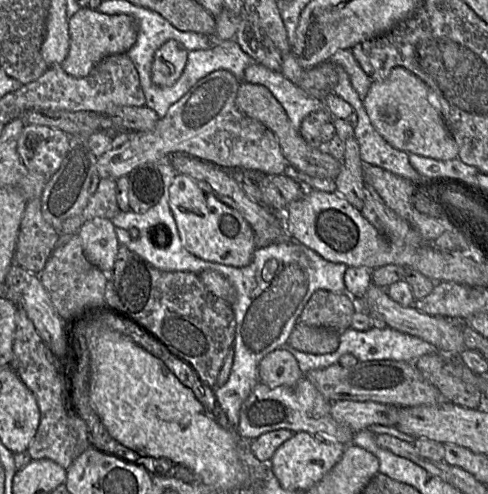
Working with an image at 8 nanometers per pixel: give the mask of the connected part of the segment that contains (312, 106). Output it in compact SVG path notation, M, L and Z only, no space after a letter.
M260 64L249 65L243 82L265 86L284 108L292 126L300 130L303 119L321 109L324 103L308 95L287 79L282 71L274 71Z

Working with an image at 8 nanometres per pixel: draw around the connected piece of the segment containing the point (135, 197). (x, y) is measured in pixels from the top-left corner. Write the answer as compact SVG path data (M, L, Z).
M144 163L135 167L128 174L128 179L130 211L142 214L159 202L164 184L157 163Z

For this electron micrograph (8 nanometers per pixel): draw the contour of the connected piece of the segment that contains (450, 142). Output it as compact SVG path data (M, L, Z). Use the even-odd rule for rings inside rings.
M395 67L383 80L371 81L363 104L375 129L393 148L441 161L458 159L458 145L435 107L428 86L404 67Z

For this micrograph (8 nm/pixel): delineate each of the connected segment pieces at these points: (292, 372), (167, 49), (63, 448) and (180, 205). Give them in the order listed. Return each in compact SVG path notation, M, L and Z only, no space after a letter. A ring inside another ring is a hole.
M276 349L260 361L258 376L261 383L274 388L293 385L304 377L304 373L289 351Z
M168 40L157 49L151 67L151 80L159 87L172 86L187 63L188 50L176 40Z
M21 308L16 314L13 358L9 366L33 393L40 411L39 426L27 448L32 460L50 459L67 469L84 451L95 449L86 423L76 414L69 366L51 352Z
M177 174L169 187L169 206L183 247L194 256L232 267L245 267L256 250L255 233L235 209L206 193L194 179Z

